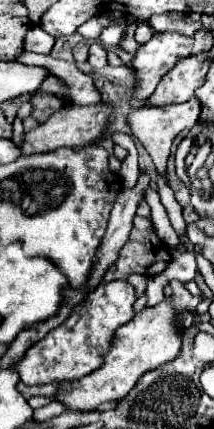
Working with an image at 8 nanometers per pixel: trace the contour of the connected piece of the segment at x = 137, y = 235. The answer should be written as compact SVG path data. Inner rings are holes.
M136 215L125 246L121 248L115 264L105 272L103 280L127 280L133 272L155 276L167 268L170 260L169 250L158 238L151 220Z

